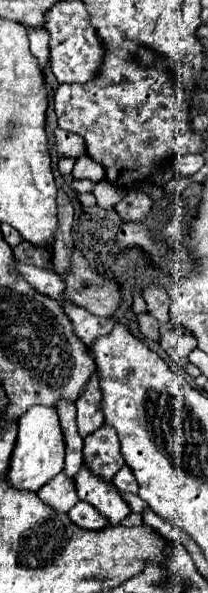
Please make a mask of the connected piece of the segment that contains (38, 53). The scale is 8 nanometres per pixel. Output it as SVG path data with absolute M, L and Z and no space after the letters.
M29 29L29 41L31 41L31 53L39 59L39 67L45 69L49 63L49 33L45 29Z

